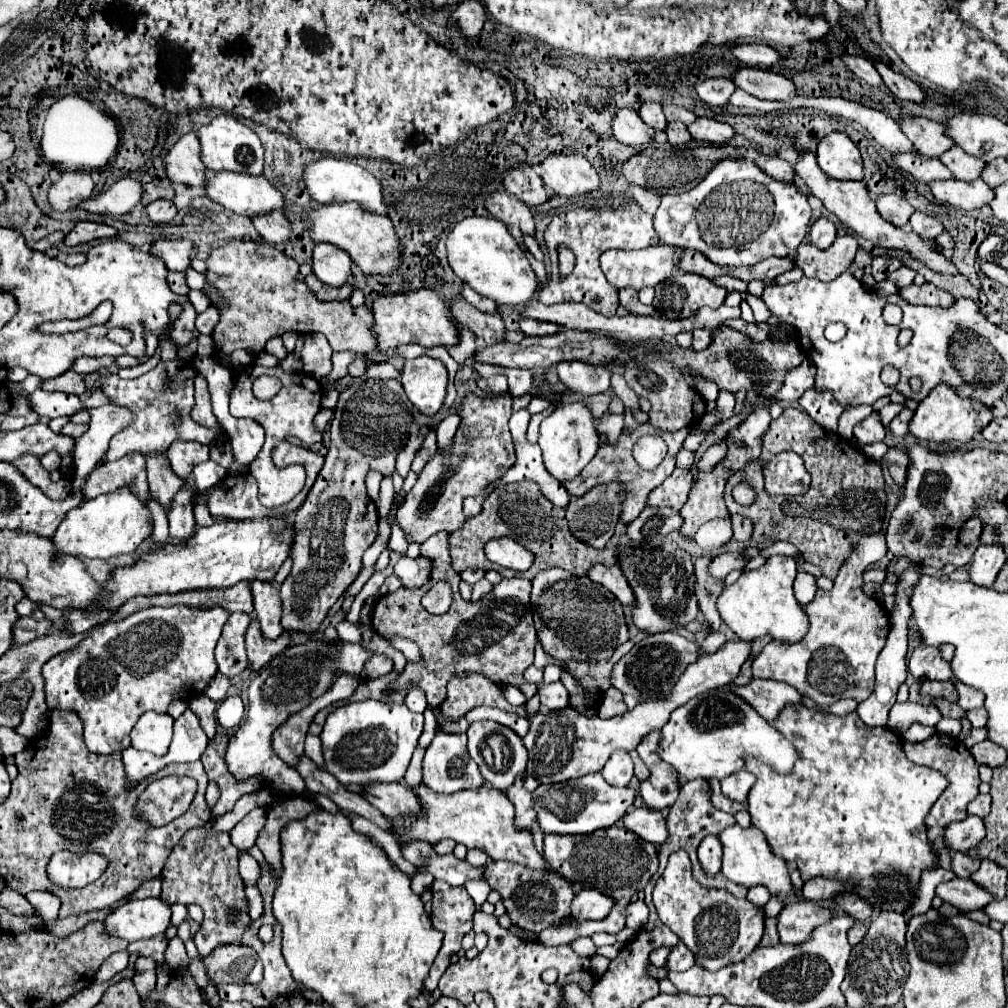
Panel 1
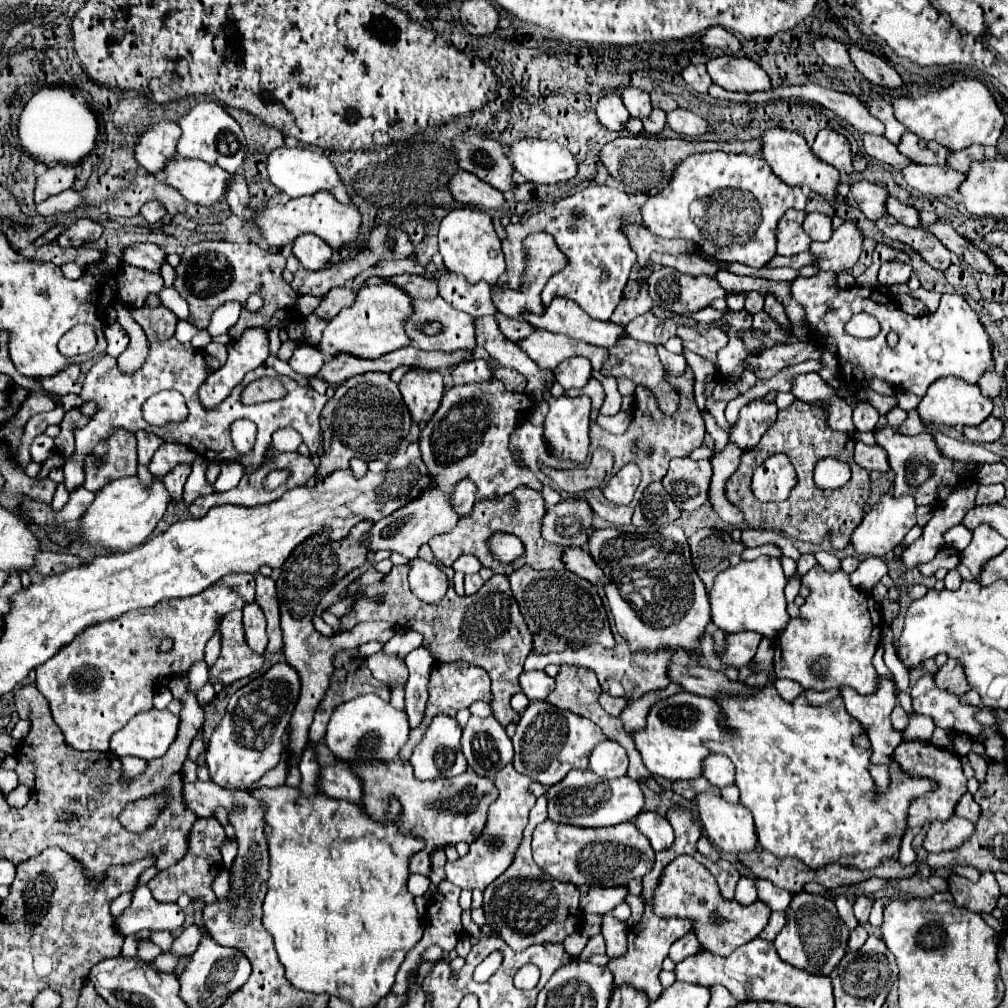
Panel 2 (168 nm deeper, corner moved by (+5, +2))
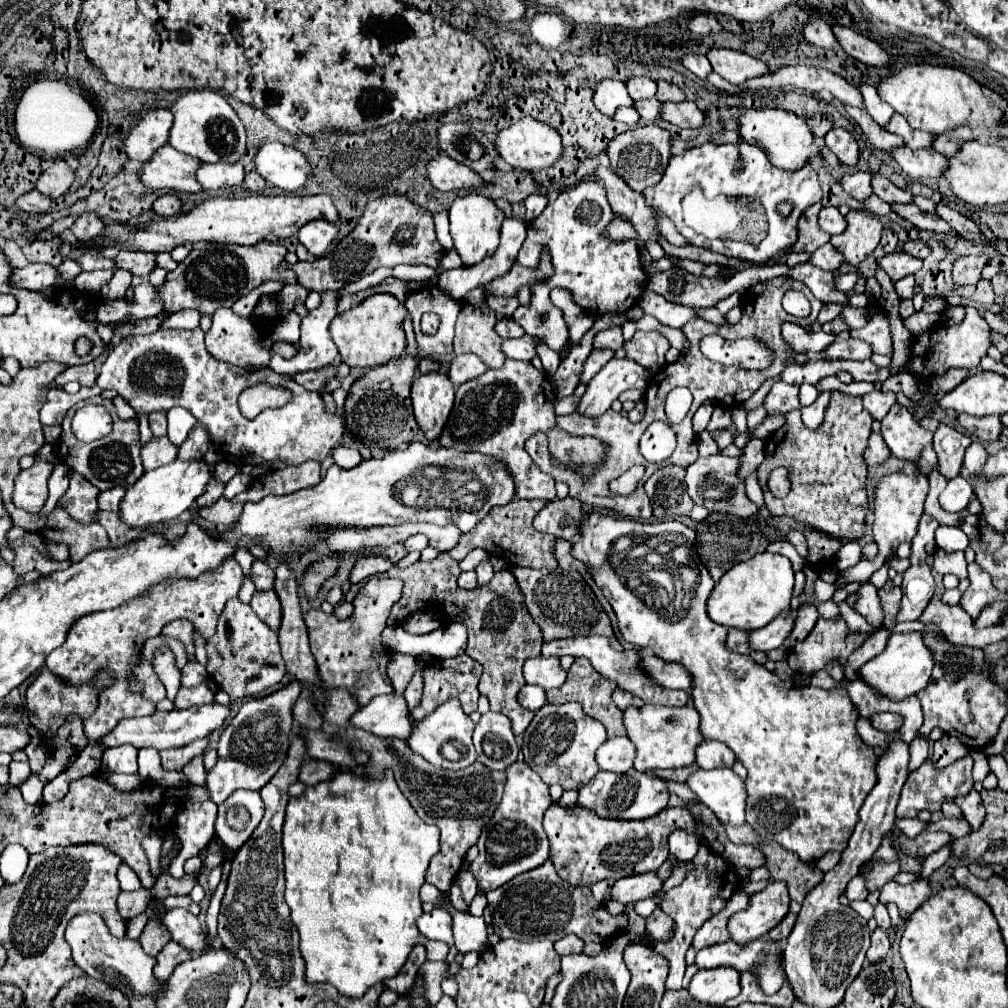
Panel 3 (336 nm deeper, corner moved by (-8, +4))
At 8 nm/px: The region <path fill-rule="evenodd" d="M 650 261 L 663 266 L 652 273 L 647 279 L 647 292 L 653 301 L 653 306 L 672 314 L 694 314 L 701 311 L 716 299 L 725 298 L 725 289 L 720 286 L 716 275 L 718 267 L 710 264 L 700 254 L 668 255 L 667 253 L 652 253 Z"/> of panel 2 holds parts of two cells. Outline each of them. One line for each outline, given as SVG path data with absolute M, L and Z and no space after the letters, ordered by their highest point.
M652 253L650 261L661 266L672 267L681 273L693 277L708 276L716 278L718 267L710 264L700 254L697 255L668 255L667 253Z
M663 266L647 279L647 292L653 306L672 314L694 314L716 299L725 298L725 289L717 279L681 273Z

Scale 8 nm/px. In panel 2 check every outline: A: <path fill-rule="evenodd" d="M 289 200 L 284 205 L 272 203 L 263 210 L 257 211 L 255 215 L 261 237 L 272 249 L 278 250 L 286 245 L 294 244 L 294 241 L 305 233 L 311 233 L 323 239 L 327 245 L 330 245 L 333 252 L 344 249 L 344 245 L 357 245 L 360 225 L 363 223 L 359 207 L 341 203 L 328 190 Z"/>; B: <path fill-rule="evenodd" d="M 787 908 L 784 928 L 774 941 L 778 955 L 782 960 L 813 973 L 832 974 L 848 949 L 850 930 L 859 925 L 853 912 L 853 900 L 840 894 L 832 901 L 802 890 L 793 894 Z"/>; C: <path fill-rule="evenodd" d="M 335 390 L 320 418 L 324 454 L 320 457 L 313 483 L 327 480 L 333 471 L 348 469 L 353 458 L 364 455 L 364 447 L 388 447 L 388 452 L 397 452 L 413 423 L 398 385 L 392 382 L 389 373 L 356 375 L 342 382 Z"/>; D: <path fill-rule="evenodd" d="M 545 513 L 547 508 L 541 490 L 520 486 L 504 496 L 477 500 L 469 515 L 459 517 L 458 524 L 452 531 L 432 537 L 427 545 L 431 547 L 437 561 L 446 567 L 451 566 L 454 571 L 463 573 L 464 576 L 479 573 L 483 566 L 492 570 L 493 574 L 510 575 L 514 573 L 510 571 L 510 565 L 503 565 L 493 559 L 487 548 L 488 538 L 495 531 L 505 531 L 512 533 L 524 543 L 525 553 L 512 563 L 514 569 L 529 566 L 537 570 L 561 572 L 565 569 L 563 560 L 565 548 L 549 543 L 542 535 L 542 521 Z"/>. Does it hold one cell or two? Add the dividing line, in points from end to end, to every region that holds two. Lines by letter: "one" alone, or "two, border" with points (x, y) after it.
A: one
B: two, border (834, 900), (839, 918), (849, 930)
C: one
D: two, border (451, 566), (461, 554), (465, 553), (472, 554), (482, 566)

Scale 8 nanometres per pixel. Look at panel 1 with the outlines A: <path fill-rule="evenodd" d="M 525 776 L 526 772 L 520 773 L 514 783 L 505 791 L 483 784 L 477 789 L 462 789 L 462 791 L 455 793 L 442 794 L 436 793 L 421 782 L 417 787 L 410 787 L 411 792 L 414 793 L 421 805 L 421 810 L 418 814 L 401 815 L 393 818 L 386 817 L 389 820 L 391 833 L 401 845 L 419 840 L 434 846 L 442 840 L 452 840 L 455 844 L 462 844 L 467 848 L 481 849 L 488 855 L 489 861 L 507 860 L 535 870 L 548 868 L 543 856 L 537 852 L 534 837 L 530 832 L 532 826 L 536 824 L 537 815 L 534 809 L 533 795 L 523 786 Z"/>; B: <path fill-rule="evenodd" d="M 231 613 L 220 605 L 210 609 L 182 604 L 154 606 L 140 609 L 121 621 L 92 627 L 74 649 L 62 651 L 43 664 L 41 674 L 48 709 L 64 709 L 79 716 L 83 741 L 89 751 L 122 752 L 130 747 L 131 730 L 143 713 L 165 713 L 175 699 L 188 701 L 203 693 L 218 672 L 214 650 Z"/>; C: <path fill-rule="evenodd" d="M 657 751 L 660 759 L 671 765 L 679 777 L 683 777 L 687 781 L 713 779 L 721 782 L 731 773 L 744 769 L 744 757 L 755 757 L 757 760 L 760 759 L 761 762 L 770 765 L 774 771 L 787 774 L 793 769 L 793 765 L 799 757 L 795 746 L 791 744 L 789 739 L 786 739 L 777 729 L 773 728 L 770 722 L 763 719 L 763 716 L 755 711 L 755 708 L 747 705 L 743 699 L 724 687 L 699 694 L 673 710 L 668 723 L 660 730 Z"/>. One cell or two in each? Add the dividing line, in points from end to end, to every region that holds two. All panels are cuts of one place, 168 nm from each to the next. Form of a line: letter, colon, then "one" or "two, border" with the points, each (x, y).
A: two, border (504, 791), (514, 809), (513, 826), (519, 831), (529, 830)
B: one
C: one

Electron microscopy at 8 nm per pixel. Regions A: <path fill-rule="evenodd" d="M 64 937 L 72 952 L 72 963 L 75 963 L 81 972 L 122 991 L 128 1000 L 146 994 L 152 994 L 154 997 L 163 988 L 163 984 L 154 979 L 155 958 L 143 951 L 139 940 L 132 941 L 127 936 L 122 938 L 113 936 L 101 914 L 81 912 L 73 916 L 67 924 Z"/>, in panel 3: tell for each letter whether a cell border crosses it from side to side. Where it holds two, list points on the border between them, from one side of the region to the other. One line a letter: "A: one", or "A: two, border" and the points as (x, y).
A: one

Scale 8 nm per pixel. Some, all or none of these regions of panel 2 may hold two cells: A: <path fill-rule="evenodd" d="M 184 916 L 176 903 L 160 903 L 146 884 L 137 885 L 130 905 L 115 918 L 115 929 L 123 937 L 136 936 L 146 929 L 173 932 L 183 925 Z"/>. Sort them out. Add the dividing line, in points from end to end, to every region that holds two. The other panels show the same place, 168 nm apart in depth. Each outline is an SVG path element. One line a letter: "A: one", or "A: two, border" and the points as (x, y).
A: one

